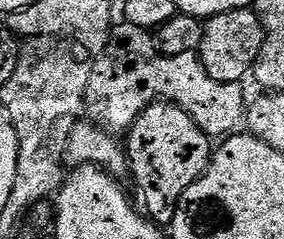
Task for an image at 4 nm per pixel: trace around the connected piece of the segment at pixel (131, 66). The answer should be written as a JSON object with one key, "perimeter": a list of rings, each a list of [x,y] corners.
{"perimeter":[[[122,21],[113,26],[106,47],[94,61],[90,71],[90,80],[87,83],[84,109],[86,113],[89,113],[91,122],[114,131],[117,131],[116,129],[126,131],[151,104],[171,103],[184,109],[210,139],[217,139],[216,137],[222,139],[235,132],[237,130],[235,128],[239,124],[243,124],[248,101],[244,99],[242,88],[244,87],[241,82],[230,84],[214,80],[201,63],[197,52],[183,52],[182,55],[166,56],[157,49],[155,38],[149,30],[138,27],[137,24]]]}

